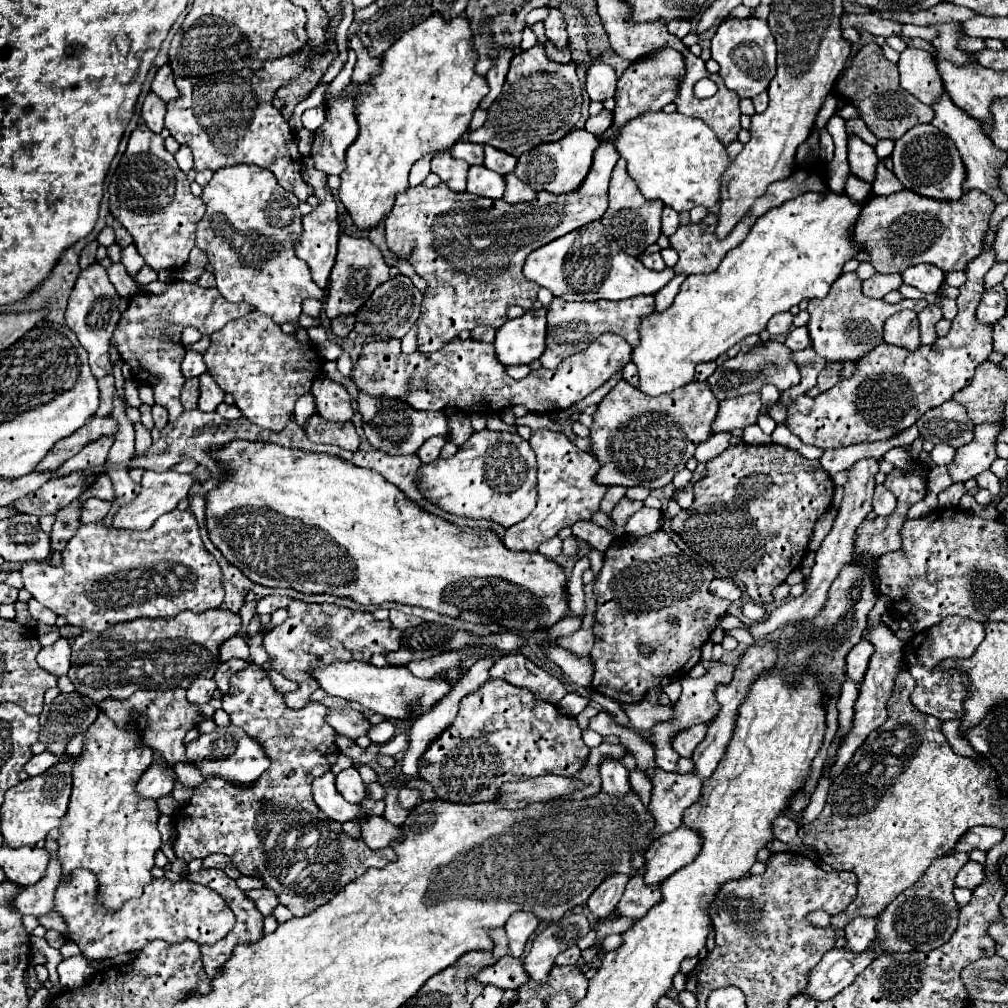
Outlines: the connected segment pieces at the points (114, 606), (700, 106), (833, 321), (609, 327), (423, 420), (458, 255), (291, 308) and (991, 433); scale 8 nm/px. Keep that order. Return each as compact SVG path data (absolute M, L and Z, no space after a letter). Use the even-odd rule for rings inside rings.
M117 396L113 418L119 422L119 432L105 462L105 474L111 478L115 490L109 514L101 522L79 526L63 550L63 564L59 568L49 566L49 562L23 564L23 586L37 602L57 616L63 616L67 624L93 632L103 632L109 626L137 618L173 618L183 610L201 614L209 608L219 608L225 598L221 568L213 554L205 550L199 524L189 510L171 510L143 532L113 528L115 512L137 498L141 490L141 486L129 478L135 430L125 418L123 402Z
M691 54L691 56L685 56L685 66L687 66L687 74L685 74L685 78L683 78L683 82L681 82L681 88L679 88L677 98L673 100L673 102L677 104L677 112L679 112L679 114L685 114L685 116L701 118L703 122L707 122L707 124L713 128L713 132L717 134L717 138L719 138L723 144L729 144L731 140L737 138L737 132L741 130L741 126L739 126L739 116L741 116L741 112L739 112L739 96L737 96L733 90L727 90L727 88L725 88L725 84L723 84L723 80L719 78L719 74L711 74L711 80L719 86L719 92L717 92L715 96L707 98L707 100L695 98L695 96L693 96L693 84L695 84L699 78L703 78L703 76L709 76L709 72L707 72L707 68L705 68L705 62L703 62L699 56L693 56L693 54Z
M855 272L841 274L837 282L831 286L825 298L809 300L809 314L811 320L807 322L807 330L811 336L813 350L829 360L829 362L843 362L843 360L859 360L863 354L873 350L883 342L883 324L885 320L899 312L899 310L912 309L921 312L927 306L927 300L903 300L899 304L887 304L881 298L865 298L861 292L861 280Z
M639 294L627 300L597 300L597 302L563 302L561 298L553 298L549 304L549 326L547 326L547 348L539 358L545 368L555 368L563 358L577 354L579 350L587 348L597 336L603 332L615 332L623 336L631 346L637 346L639 328L645 316L655 310L655 296L653 294Z
M359 390L357 412L363 416L363 430L369 444L375 450L381 450L383 454L409 456L409 454L415 454L423 446L425 440L433 436L449 434L449 422L443 412L413 410L407 402L397 400L397 398L373 398L373 396L365 396L363 390Z
M601 140L595 156L593 166L581 182L581 190L575 190L573 194L545 194L549 196L549 212L547 204L543 206L543 216L535 216L529 212L521 212L517 208L511 208L503 200L489 200L489 198L475 198L469 192L457 194L443 186L425 188L425 186L413 186L401 192L395 200L393 210L389 212L385 226L387 226L387 246L391 252L395 252L399 258L405 258L411 262L415 272L427 280L427 292L421 306L421 318L419 318L419 330L417 330L417 350L419 352L435 352L445 346L445 342L453 340L461 330L473 330L475 326L493 326L499 328L507 320L507 310L511 306L521 306L525 310L531 310L533 302L537 300L539 286L535 282L525 280L521 268L525 258L541 248L543 244L565 236L567 232L581 228L593 220L601 220L601 216L607 210L607 186L613 172L613 166L617 164L619 154L613 146L613 140Z
M241 164L241 166L229 166L217 170L209 180L209 184L203 188L201 200L205 202L207 210L201 222L197 224L195 246L207 254L221 296L235 304L239 302L249 304L253 306L255 312L271 316L273 322L277 324L299 326L297 320L301 314L303 300L307 298L323 300L325 290L313 282L313 278L309 276L309 266L301 262L301 258L297 258L295 254L295 244L297 238L301 238L301 230L303 230L301 214L297 212L299 200L295 198L295 194L285 192L283 186L277 184L277 178L273 178L269 170L259 170L259 166ZM285 210L291 210L291 218L283 216Z
M999 424L995 426L977 426L975 438L967 446L961 446L947 466L949 476L953 482L963 482L969 478L979 476L981 472L989 470L991 462L997 458L995 454L995 436L999 434Z

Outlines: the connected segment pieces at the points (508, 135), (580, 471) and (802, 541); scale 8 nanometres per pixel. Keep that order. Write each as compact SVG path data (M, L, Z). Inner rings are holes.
M543 44L521 50L513 56L503 92L487 110L487 122L469 134L469 142L489 144L507 154L521 156L523 152L543 142L565 138L577 124L583 106L583 86L577 76L577 62L553 62L545 54Z
M535 430L529 438L529 444L537 456L539 466L539 498L535 510L523 522L507 528L503 544L509 550L537 550L541 542L553 538L561 528L573 526L579 520L591 520L599 512L599 504L607 492L595 478L601 464L589 452L579 450L563 432L553 430Z
M779 444L731 446L717 458L711 458L705 464L705 472L707 474L695 484L691 510L683 510L671 520L673 532L677 532L695 552L705 556L715 570L715 578L725 578L739 586L743 584L757 604L773 602L773 588L779 586L789 572L799 568L815 522L831 506L835 488L831 476L821 468L819 460L807 460L797 450Z

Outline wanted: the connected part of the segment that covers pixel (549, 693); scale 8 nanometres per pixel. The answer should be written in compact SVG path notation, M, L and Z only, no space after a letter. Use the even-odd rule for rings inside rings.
M519 652L505 654L499 660L495 660L495 664L489 670L489 676L501 678L517 688L525 688L533 692L537 700L545 700L545 702L557 704L567 694L565 686L555 676L541 670Z

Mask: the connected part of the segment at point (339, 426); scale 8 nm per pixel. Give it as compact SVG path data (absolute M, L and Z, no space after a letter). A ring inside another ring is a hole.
M313 414L305 424L307 438L317 444L337 444L345 450L359 448L359 436L353 422L325 422L321 414Z

